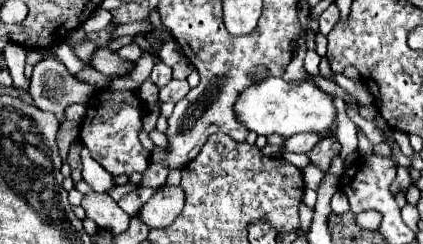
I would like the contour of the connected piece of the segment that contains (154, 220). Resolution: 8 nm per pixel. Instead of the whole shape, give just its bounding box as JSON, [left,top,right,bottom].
[140,186,184,228]

